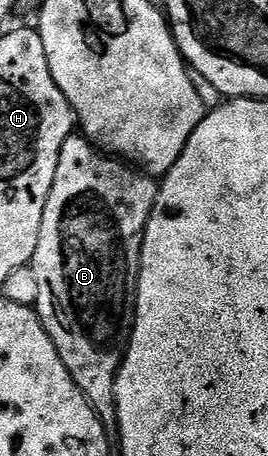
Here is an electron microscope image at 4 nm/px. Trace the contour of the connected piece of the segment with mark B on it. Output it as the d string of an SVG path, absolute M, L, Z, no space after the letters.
M83 135L68 136L62 146L62 154L58 158L58 170L54 174L54 186L50 190L50 198L46 202L46 210L42 214L42 230L38 234L38 250L30 265L38 277L38 302L34 307L40 316L42 326L46 326L46 334L50 334L70 378L74 378L78 390L82 390L82 394L88 400L88 405L96 411L96 415L99 416L105 429L108 430L116 428L116 375L124 361L124 354L128 350L128 340L132 337L132 325L136 319L136 283L140 277L140 251L148 219L152 217L152 211L156 205L157 191L158 184L153 177L105 154Z

